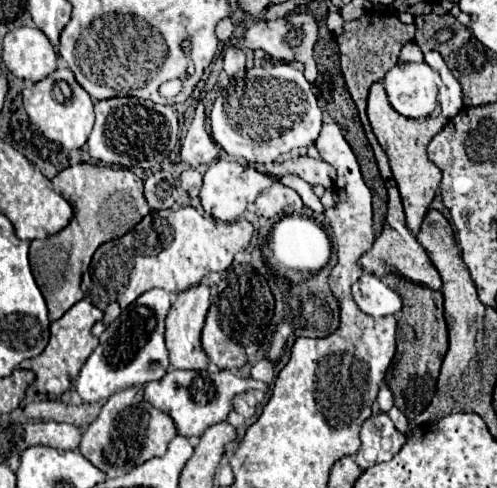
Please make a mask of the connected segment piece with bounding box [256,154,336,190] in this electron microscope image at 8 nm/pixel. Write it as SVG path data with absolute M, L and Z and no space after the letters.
M292 154L288 158L280 158L272 164L256 164L256 168L274 178L282 178L284 174L296 174L302 180L306 180L308 184L312 184L312 186L320 184L326 190L332 190L334 180L336 180L336 170L328 162L314 160L304 154Z

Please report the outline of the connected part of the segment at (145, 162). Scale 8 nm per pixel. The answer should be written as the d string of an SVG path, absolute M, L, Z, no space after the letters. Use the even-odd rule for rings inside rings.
M108 98L96 102L96 124L92 134L88 136L88 152L92 158L104 164L120 164L124 168L140 166L144 170L152 170L160 166L160 162L174 150L176 142L178 142L178 116L172 106L162 106L138 98Z

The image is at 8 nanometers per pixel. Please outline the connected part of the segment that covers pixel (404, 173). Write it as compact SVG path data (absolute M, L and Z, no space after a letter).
M382 82L372 84L370 94L368 94L368 120L370 126L380 142L380 146L384 148L390 168L392 168L392 176L396 180L396 186L400 190L402 196L402 204L404 204L404 212L406 212L406 226L410 228L412 234L418 234L420 224L424 220L424 214L430 210L430 202L436 194L436 188L440 186L440 170L434 162L430 162L430 158L426 156L426 146L432 140L434 134L438 134L444 126L446 126L446 118L444 116L428 116L422 120L412 120L412 118L404 118L400 116L388 102L386 98L386 90Z

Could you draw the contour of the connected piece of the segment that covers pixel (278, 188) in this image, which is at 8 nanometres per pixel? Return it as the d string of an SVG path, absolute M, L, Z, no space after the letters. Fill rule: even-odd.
M280 182L272 184L256 198L256 214L262 218L280 218L302 210L300 196L292 190L282 186Z

